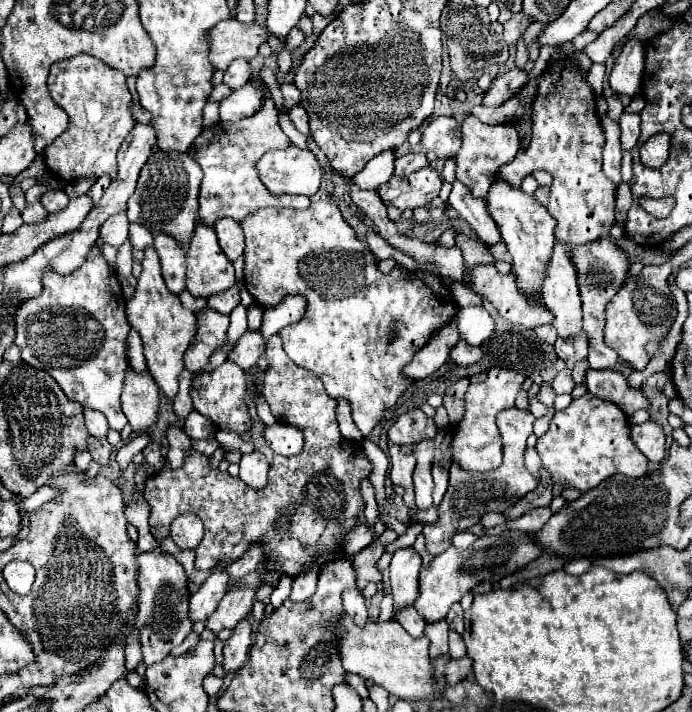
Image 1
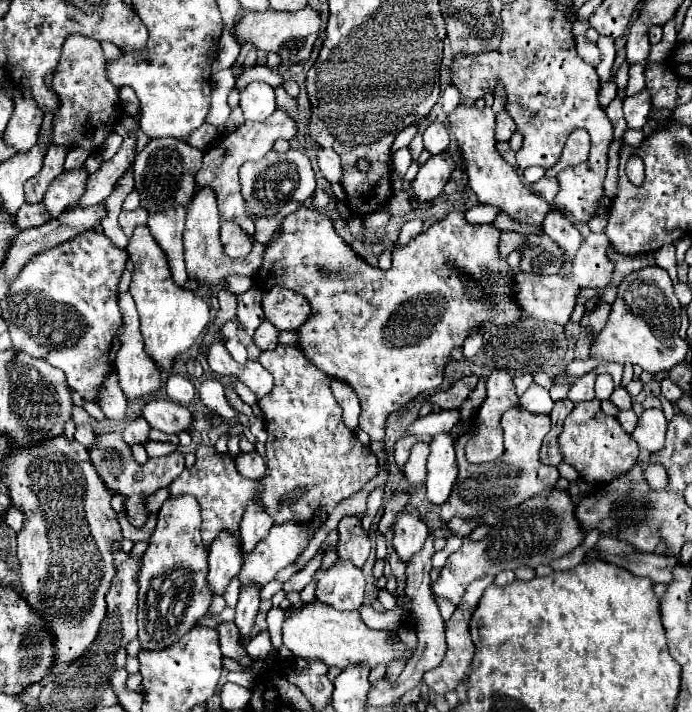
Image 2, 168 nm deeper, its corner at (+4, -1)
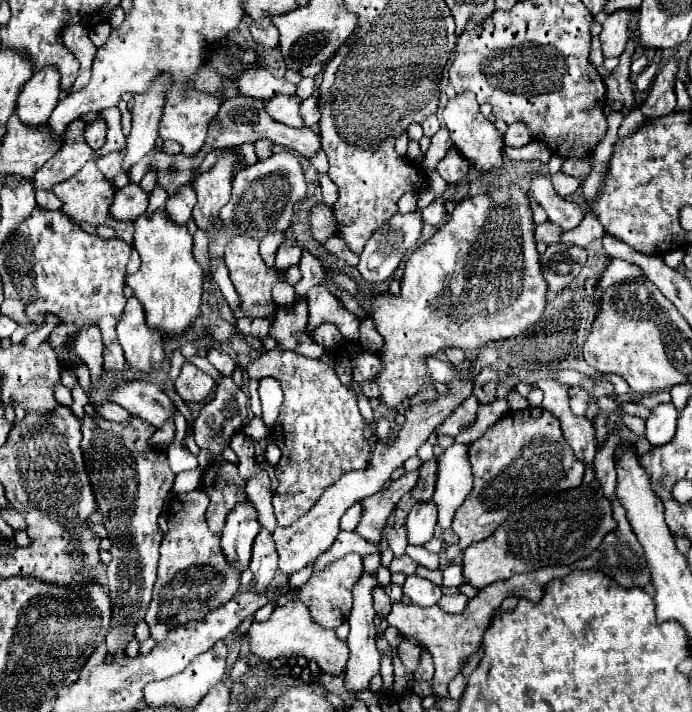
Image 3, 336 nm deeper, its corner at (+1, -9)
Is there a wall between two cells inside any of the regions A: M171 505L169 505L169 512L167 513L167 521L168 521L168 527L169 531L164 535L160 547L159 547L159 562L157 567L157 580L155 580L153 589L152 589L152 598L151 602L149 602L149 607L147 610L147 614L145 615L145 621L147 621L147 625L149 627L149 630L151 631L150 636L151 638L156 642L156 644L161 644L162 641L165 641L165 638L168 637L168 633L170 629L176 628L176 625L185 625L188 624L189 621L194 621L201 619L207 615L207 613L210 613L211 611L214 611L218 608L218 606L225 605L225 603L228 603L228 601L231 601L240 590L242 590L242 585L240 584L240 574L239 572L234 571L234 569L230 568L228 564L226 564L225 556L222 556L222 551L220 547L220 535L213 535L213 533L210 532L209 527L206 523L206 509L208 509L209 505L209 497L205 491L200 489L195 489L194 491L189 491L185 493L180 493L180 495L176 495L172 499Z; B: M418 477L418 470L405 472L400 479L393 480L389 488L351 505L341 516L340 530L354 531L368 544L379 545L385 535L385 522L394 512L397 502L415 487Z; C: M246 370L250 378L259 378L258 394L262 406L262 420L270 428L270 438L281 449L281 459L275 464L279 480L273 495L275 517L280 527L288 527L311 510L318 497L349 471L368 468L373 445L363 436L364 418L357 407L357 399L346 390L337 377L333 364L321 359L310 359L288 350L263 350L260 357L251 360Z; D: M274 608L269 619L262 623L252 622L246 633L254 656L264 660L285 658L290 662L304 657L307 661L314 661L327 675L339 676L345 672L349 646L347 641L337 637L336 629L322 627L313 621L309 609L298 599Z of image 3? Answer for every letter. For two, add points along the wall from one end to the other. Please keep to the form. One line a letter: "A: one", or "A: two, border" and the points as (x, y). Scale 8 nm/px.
A: one
B: two, border (358, 501), (361, 506), (361, 514), (354, 530)
C: two, border (259, 378), (272, 376), (280, 385), (283, 393), (279, 412), (270, 427)
D: one

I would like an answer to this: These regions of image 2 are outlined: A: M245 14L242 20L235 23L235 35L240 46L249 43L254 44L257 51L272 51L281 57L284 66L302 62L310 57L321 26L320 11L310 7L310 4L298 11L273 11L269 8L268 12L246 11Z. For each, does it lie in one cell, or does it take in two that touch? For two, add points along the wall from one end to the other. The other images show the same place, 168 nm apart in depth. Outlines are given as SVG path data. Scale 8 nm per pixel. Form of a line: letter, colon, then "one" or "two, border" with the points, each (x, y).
A: one

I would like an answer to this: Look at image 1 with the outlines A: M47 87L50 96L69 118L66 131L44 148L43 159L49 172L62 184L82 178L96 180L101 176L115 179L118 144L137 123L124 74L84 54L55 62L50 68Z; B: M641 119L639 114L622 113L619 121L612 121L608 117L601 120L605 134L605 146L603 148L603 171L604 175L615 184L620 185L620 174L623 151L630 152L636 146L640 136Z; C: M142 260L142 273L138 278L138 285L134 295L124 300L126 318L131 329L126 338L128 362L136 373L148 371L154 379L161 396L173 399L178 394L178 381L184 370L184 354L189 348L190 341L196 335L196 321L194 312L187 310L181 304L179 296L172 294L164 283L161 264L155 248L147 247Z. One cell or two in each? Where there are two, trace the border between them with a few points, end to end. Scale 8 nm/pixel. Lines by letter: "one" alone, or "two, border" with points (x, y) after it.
A: one
B: two, border (619, 121), (619, 142), (623, 150)
C: two, border (131, 326), (141, 339), (147, 370)

